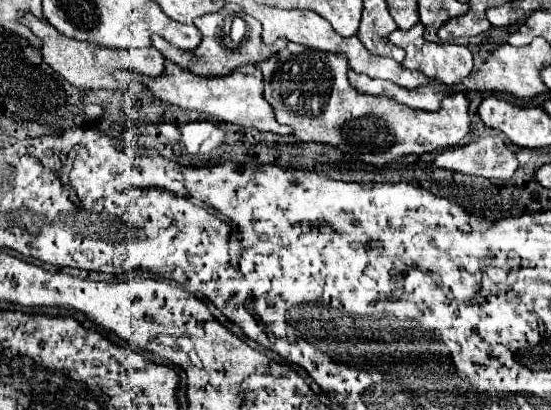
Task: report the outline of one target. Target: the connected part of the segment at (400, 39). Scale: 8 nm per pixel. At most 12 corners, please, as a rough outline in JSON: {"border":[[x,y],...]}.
{"border":[[423,25],[397,29],[389,41],[405,49],[401,63],[435,81],[457,85],[473,69],[471,51],[429,43]]}

